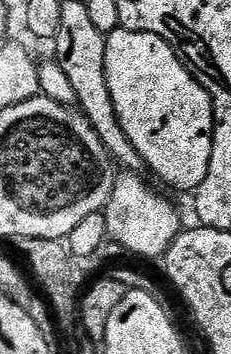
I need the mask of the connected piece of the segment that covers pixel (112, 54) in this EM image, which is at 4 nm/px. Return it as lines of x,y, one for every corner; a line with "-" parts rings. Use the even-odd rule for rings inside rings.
119,27
106,39
106,78
116,103
116,115
124,135
140,153
149,172
154,172
166,185
174,189
196,191
208,175
208,163
214,146
214,100
188,70
178,52
160,35
128,31

